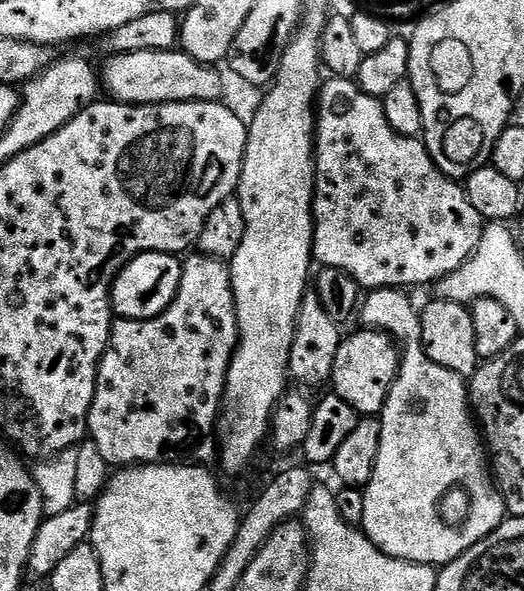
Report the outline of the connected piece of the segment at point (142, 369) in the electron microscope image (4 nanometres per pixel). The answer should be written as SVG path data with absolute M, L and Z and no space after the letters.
M190 255L182 261L182 278L178 293L174 301L158 317L151 321L127 321L118 319L113 322L110 331L110 345L106 354L98 365L98 382L96 383L96 395L90 408L88 422L88 437L98 448L98 453L113 467L133 467L136 465L157 465L165 462L166 457L173 449L178 449L182 441L190 441L197 433L206 433L214 425L214 412L221 410L226 396L226 376L230 366L230 356L238 345L238 320L236 319L236 303L232 291L232 279L230 278L230 266L227 262L218 261L215 257Z

